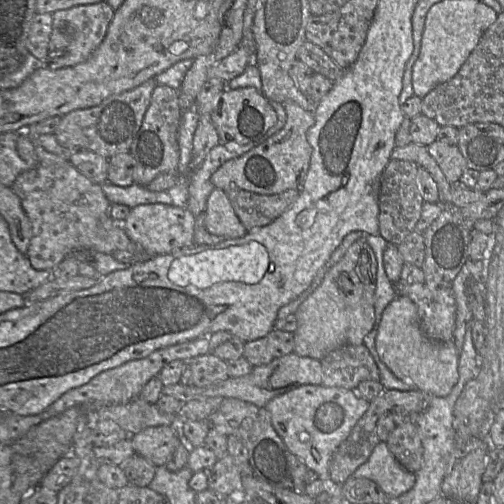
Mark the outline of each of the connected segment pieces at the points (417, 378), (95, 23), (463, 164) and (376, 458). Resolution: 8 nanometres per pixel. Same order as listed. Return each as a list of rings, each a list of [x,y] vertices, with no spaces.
[[[396,296],[384,309],[375,341],[375,349],[379,359],[400,380],[407,384],[413,384],[417,390],[432,394],[437,397],[445,397],[450,394],[459,380],[459,350],[454,340],[438,342],[429,339],[420,327],[418,310],[415,303],[405,296]]]
[[[106,2],[73,6],[52,13],[49,56],[45,66],[58,69],[74,66],[87,60],[103,41],[115,10]]]
[[[437,139],[426,146],[429,154],[435,159],[446,179],[450,183],[459,183],[468,165],[458,146]]]
[[[385,442],[375,446],[369,459],[358,467],[354,476],[373,480],[390,498],[408,492],[416,481],[415,473],[398,462]]]

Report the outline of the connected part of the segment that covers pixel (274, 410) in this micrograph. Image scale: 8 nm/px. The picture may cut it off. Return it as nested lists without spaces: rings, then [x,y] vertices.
[[[303,385],[271,399],[264,406],[270,413],[276,432],[285,441],[289,449],[299,457],[309,471],[317,473],[327,484],[330,479],[329,464],[341,443],[349,436],[354,426],[369,408],[370,401],[359,396],[354,390],[325,385]]]

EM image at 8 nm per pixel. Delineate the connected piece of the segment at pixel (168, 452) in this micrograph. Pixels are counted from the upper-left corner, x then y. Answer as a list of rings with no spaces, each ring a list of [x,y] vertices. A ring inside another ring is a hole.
[[[150,426],[130,436],[135,453],[155,467],[164,466],[171,458],[180,437],[172,426]]]

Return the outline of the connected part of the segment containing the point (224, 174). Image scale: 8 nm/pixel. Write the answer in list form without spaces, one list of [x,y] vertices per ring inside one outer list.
[[[293,102],[282,105],[286,112],[284,126],[248,152],[222,164],[211,177],[215,188],[226,192],[242,189],[257,194],[280,194],[301,186],[312,154],[307,131],[315,123],[315,117],[313,111],[304,110]]]

